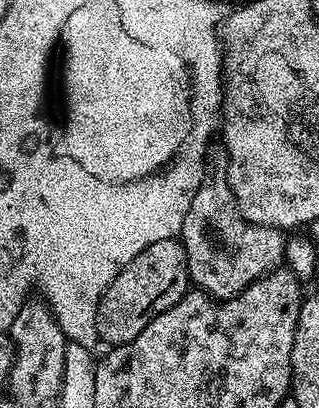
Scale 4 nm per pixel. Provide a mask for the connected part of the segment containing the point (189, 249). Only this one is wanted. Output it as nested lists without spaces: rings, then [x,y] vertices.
[[[223,155],[207,157],[207,171],[201,179],[197,192],[193,195],[190,208],[186,212],[185,222],[180,230],[179,239],[184,245],[188,264],[188,279],[199,291],[207,292],[217,301],[228,300],[238,295],[246,286],[250,286],[258,278],[284,264],[285,233],[278,228],[267,228],[261,224],[250,222],[240,216],[236,209],[236,199],[228,185],[228,165]]]

